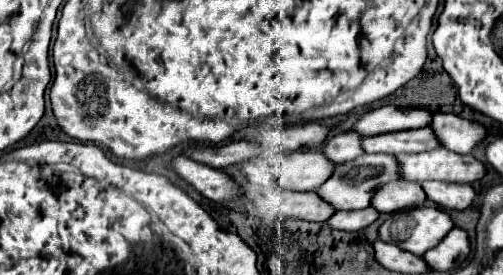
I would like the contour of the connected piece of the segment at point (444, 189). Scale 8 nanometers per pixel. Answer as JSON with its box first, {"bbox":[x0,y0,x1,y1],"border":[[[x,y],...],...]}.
{"bbox":[423,181,475,211],"border":[[[431,181],[431,183],[423,183],[423,189],[427,193],[427,197],[443,207],[443,209],[457,209],[463,211],[467,209],[473,199],[475,199],[475,191],[471,185],[459,185],[459,183],[439,183],[439,181]]]}

